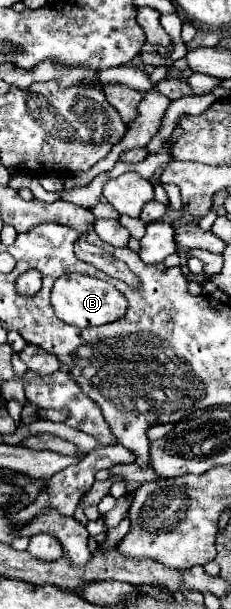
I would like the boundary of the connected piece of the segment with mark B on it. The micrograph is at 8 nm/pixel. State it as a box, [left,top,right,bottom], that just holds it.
[52,274,128,328]

